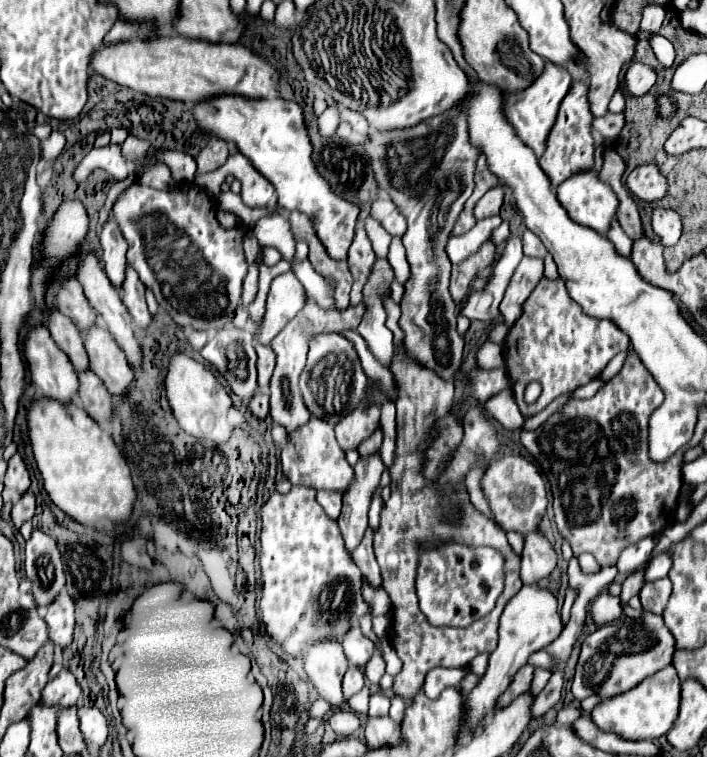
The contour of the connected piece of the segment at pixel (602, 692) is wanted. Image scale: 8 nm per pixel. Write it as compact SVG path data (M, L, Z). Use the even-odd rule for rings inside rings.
M645 612L641 620L619 618L613 624L599 626L593 634L585 638L575 666L571 692L577 700L593 696L595 692L601 698L623 694L635 688L643 678L669 666L673 652L675 640L671 632L667 632L661 616Z

